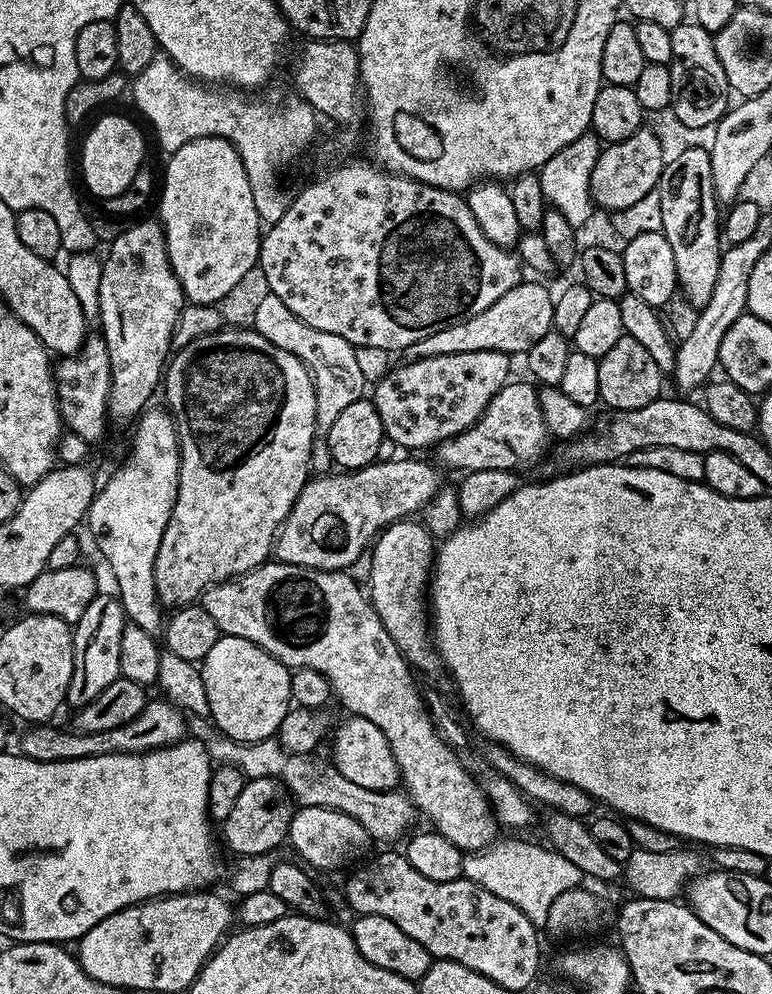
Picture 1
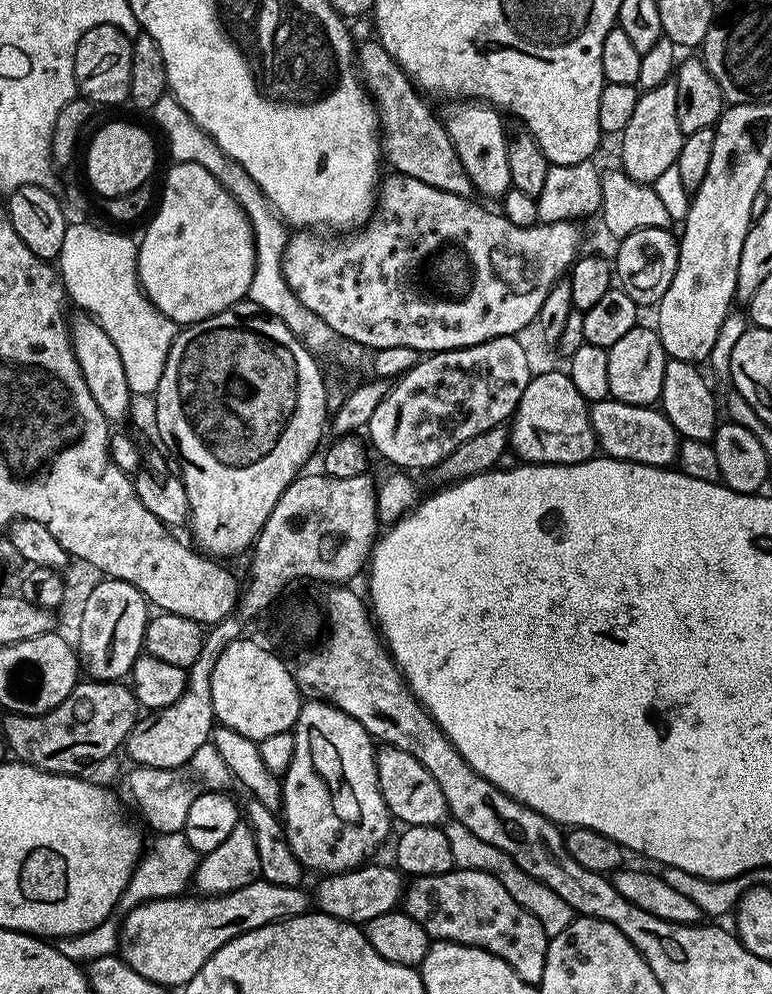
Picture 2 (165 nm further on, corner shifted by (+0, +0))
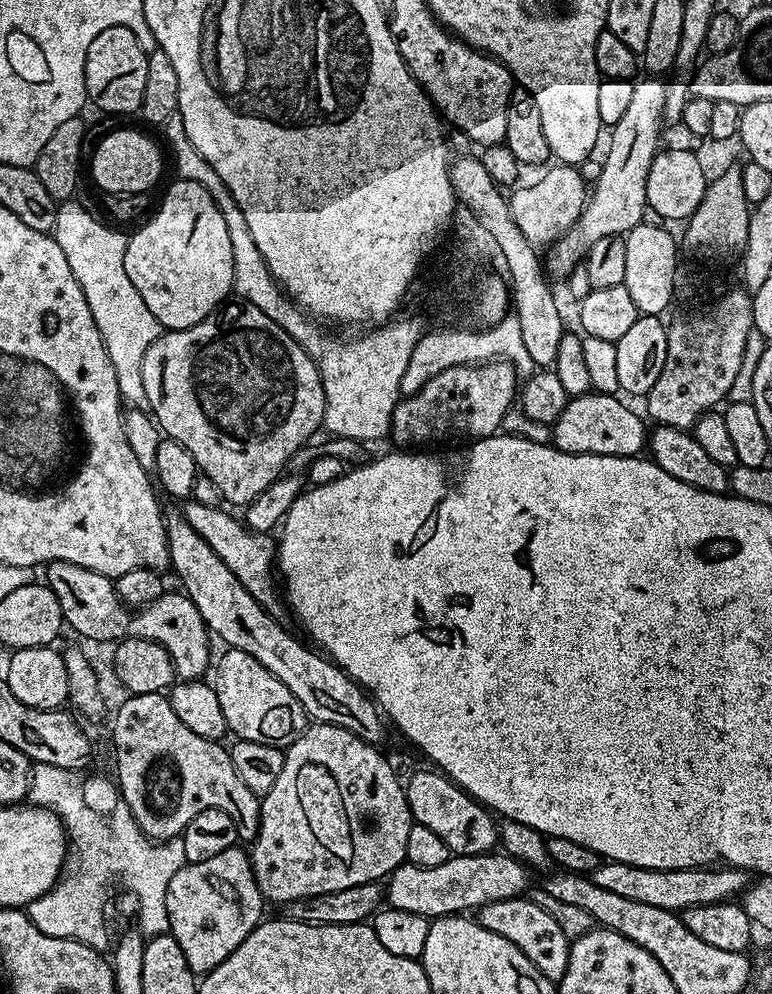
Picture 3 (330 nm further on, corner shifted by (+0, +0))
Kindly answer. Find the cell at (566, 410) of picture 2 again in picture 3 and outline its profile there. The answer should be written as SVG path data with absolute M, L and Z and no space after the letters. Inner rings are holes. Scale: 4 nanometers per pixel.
M592 390L569 399L561 416L551 425L551 443L558 450L591 456L640 456L646 448L646 428L640 416L627 408L616 394Z

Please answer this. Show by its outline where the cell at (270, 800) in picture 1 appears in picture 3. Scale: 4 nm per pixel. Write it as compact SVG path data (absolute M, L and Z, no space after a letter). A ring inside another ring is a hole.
M227 848L222 850L222 854L214 854L214 858L206 858L206 862L185 863L184 868L170 878L170 886L166 889L168 932L176 939L178 946L182 946L182 954L190 970L197 974L213 972L222 962L226 962L226 958L230 958L230 954L234 954L234 950L238 950L244 939L262 923L265 915L266 901L256 885L252 857L242 848Z

